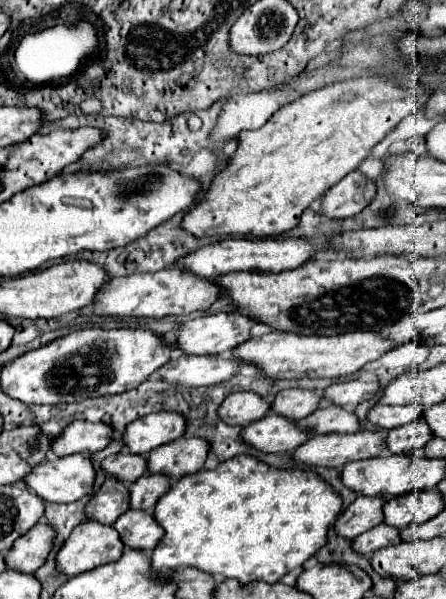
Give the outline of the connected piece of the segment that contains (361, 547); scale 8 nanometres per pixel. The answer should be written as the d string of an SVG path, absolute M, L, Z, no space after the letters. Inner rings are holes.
M378 525L378 527L372 527L370 531L358 535L356 539L352 539L352 547L360 555L372 555L374 551L378 551L382 547L396 545L400 541L402 541L400 539L400 531L396 527Z

